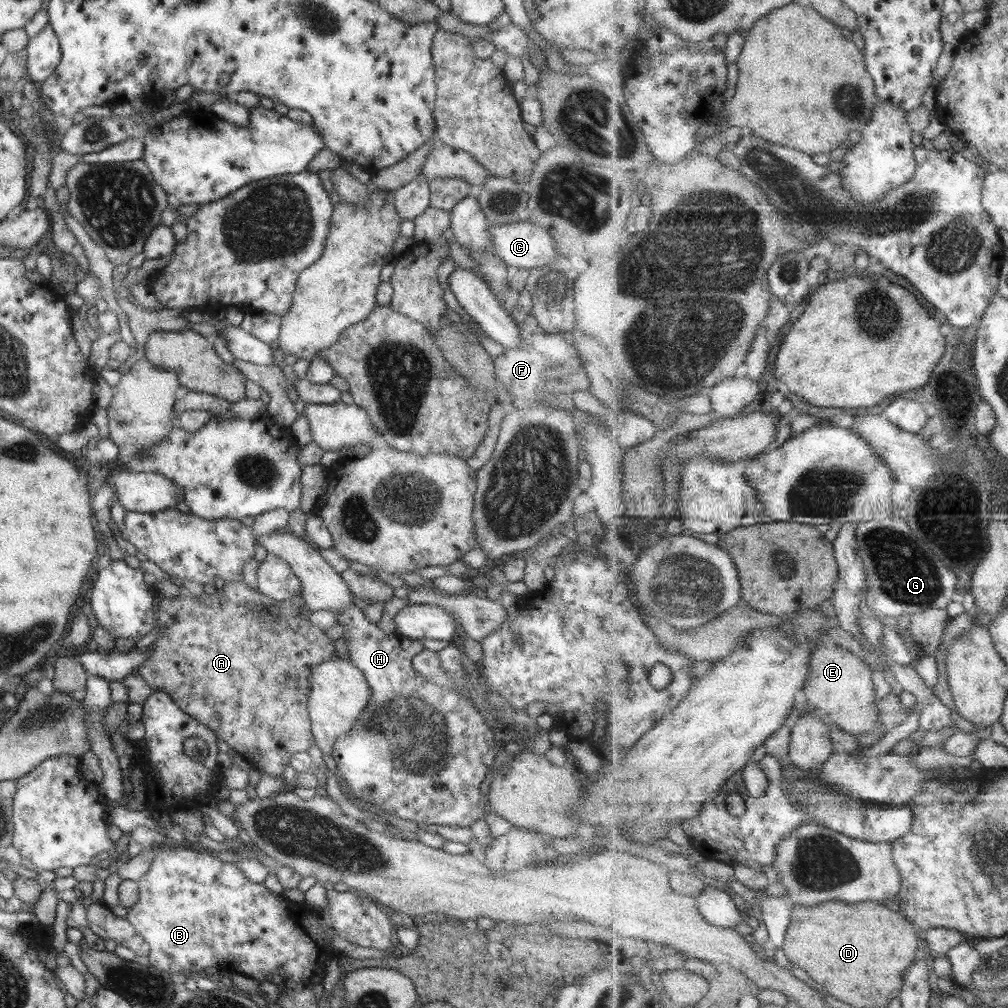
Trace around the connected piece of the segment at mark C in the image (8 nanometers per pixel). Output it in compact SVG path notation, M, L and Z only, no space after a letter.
M527 221L489 225L493 254L512 271L537 269L557 255L556 242L547 232Z

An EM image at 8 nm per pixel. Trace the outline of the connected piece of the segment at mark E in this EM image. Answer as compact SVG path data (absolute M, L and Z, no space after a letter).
M827 640L814 648L810 668L811 675L805 684L804 693L808 705L817 710L818 714L855 736L877 728L878 699L875 696L875 684L871 680L873 672L859 656Z

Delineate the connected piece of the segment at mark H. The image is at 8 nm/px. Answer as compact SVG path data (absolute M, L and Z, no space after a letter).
M353 604L334 612L334 617L344 632L341 637L346 640L347 659L365 676L371 693L351 730L340 736L331 750L330 756L339 770L341 782L360 802L419 826L469 827L475 820L483 819L485 788L482 783L493 773L500 756L493 742L492 729L485 725L484 718L465 697L463 680L466 674L461 666L461 652L450 643L436 652L441 669L449 678L445 687L439 687L413 671L412 656L424 649L418 640L386 633L371 624Z

